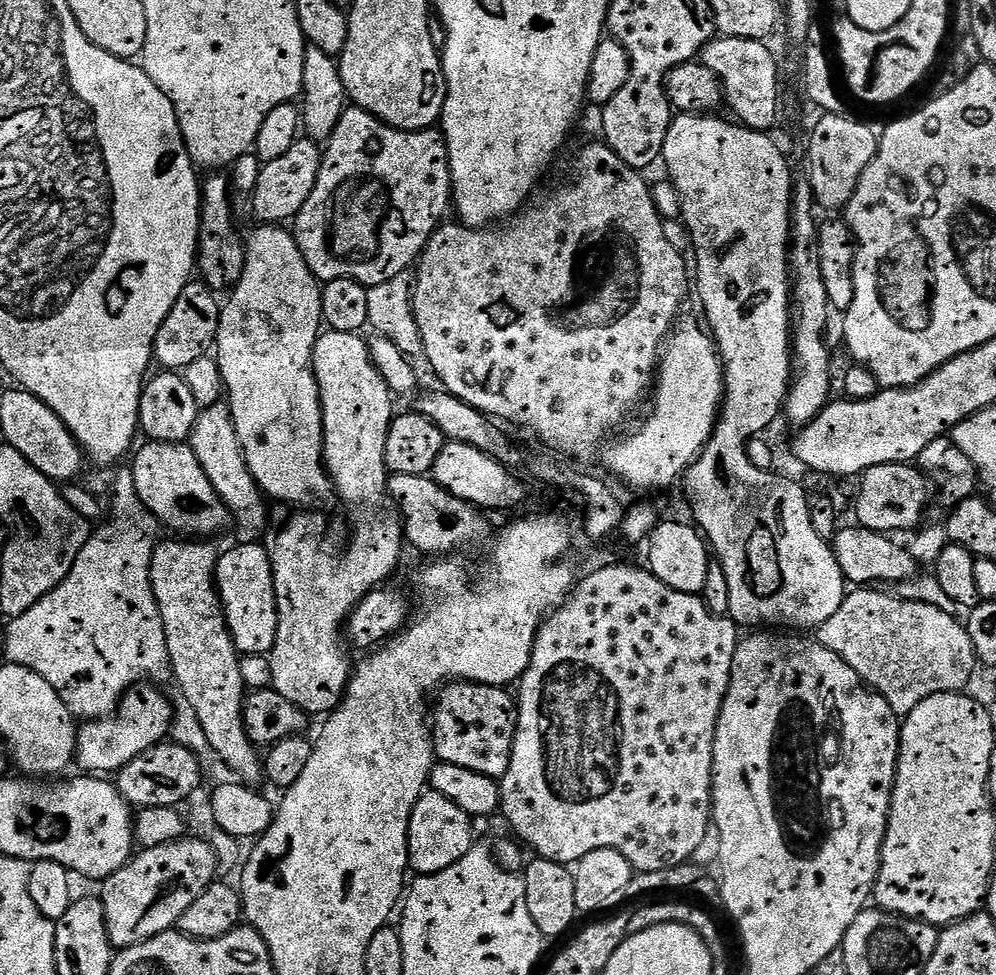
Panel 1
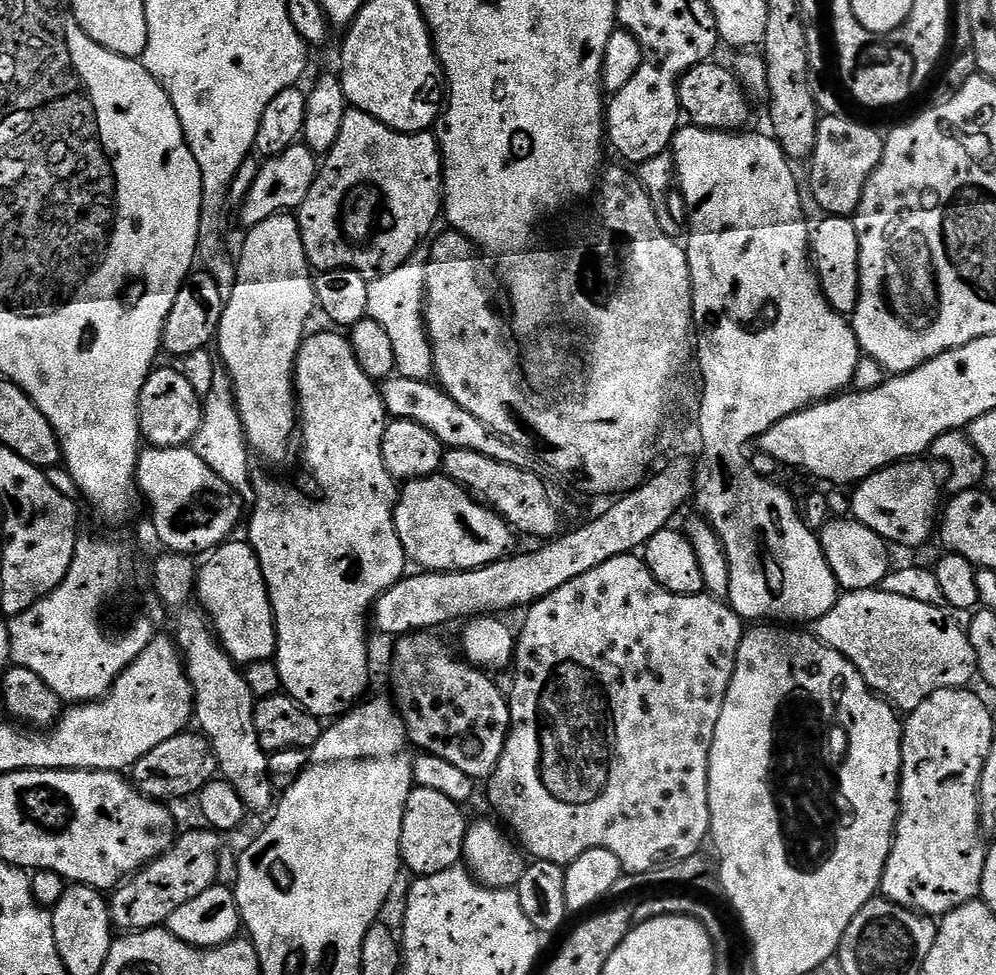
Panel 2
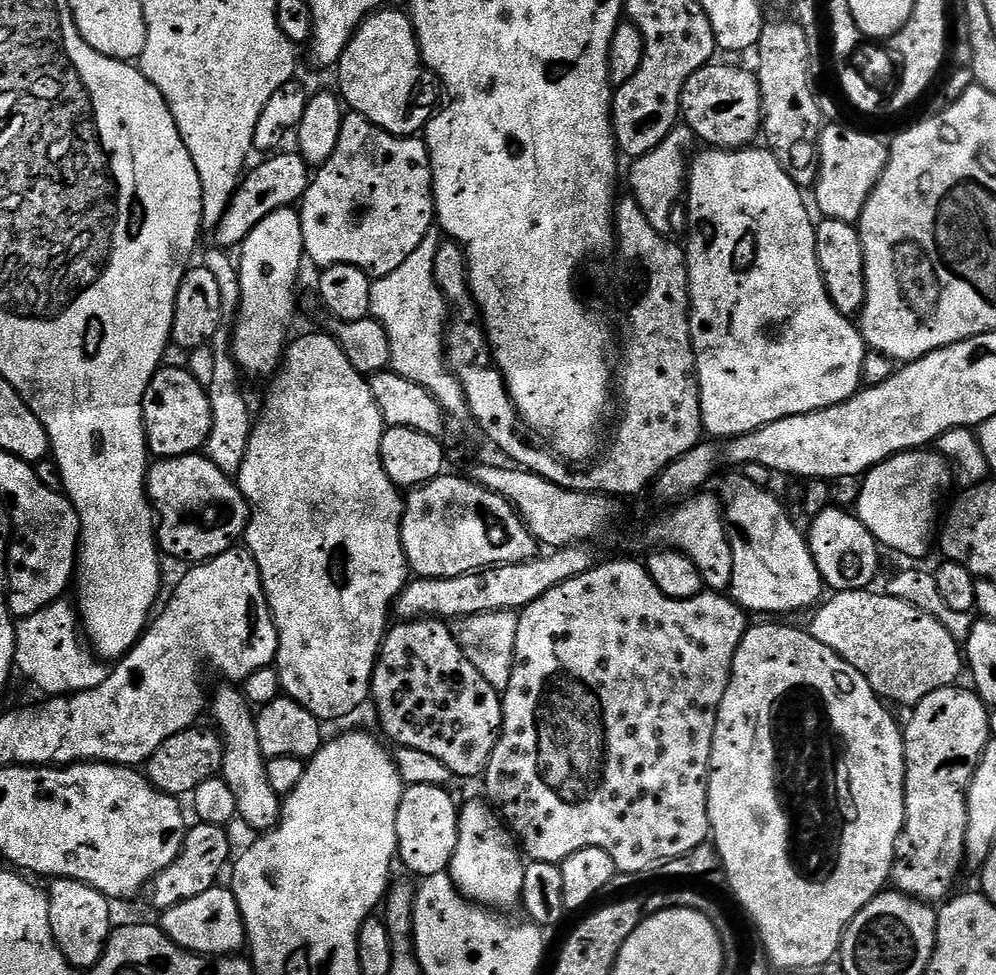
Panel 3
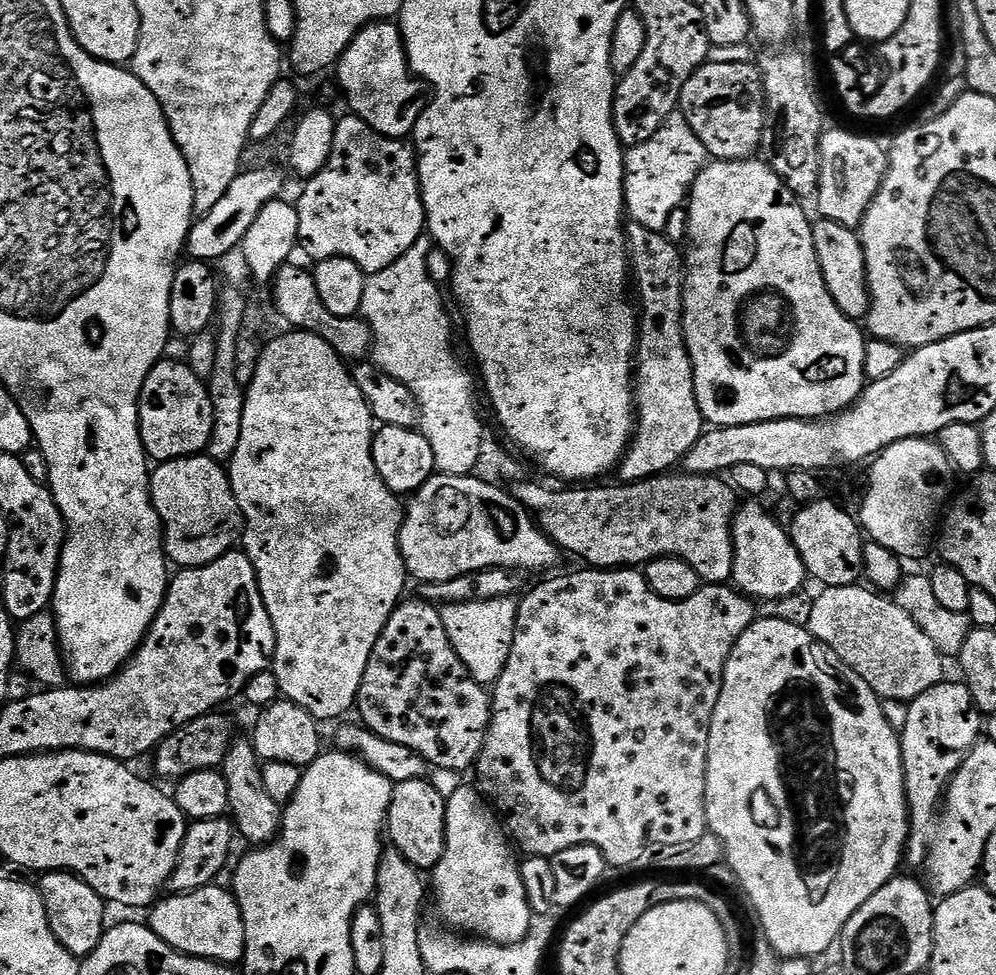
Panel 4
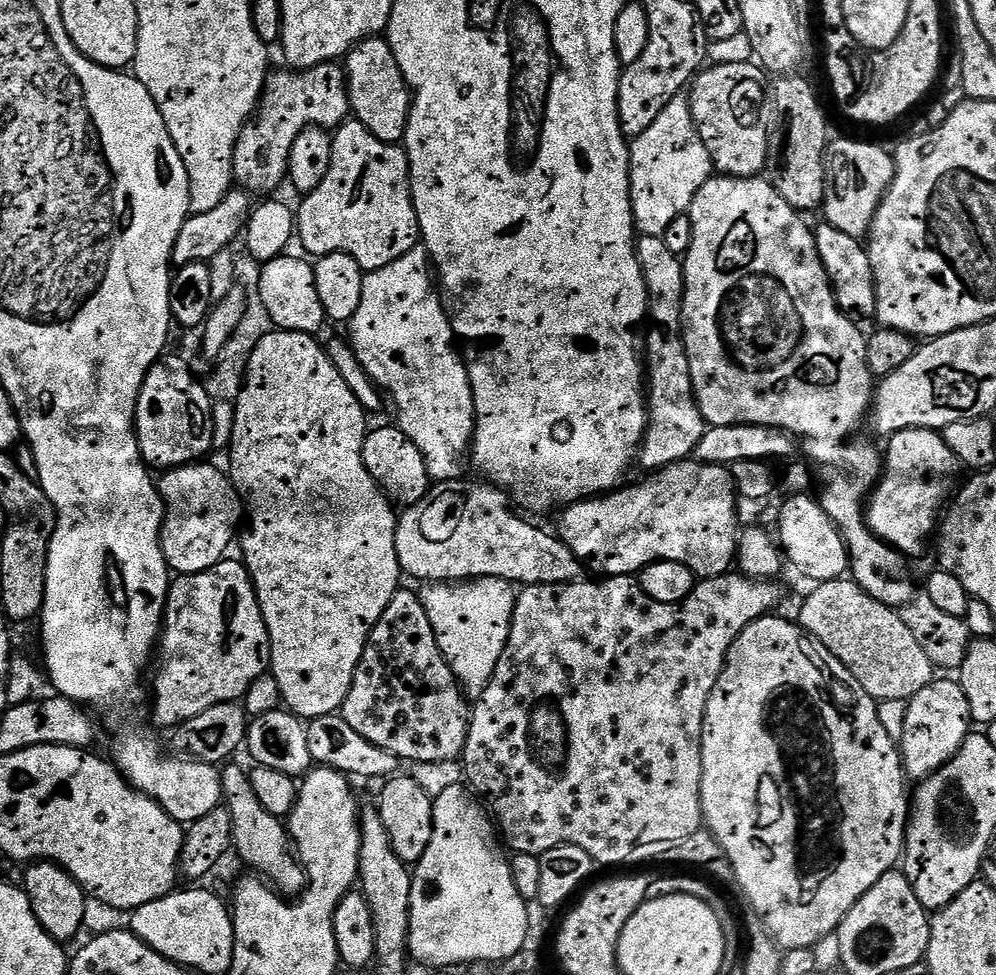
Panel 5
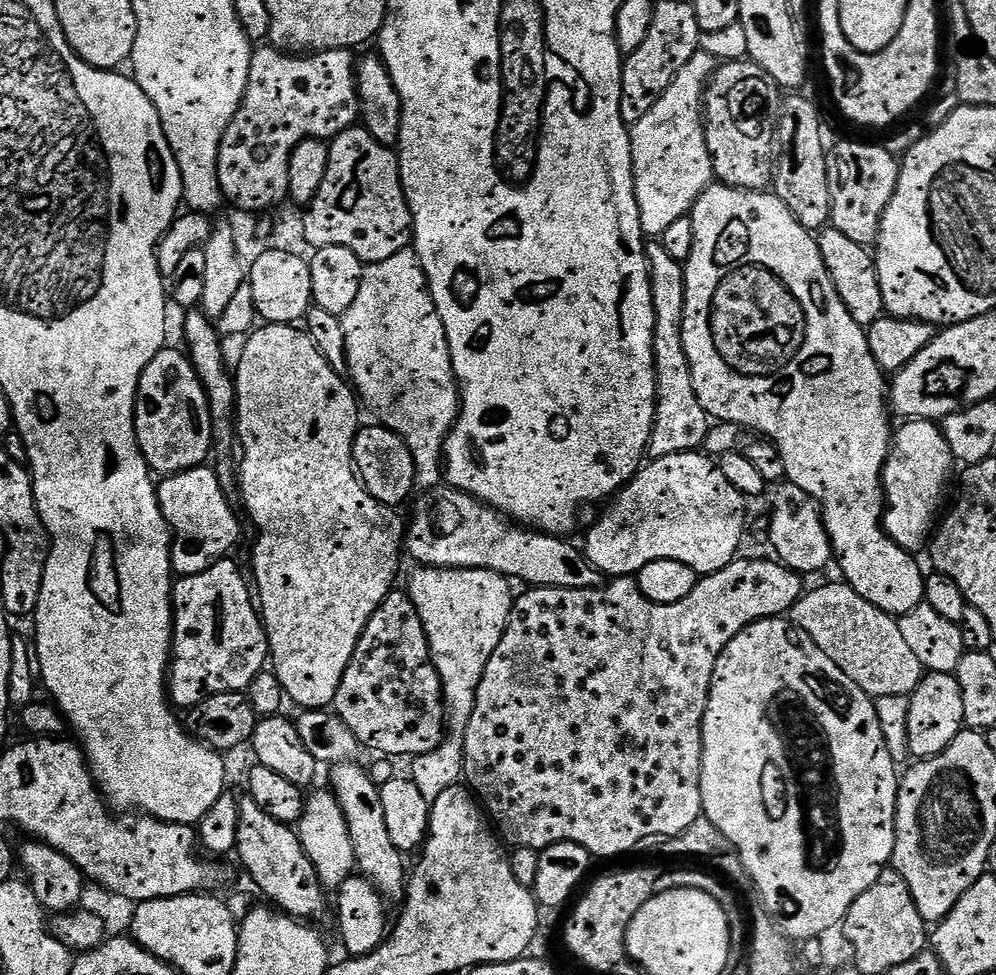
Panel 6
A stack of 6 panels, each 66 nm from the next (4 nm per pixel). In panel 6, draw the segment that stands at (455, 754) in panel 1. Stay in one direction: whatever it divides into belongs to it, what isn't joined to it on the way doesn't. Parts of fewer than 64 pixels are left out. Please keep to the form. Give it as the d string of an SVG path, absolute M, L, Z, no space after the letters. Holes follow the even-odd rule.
M407 591L389 592L382 606L374 610L340 683L334 711L342 718L342 722L346 722L346 726L350 726L365 749L373 748L384 756L415 758L430 754L430 750L438 750L438 746L446 738L444 683L432 661L432 651L428 645L426 630L422 626L422 618L418 616L418 610Z

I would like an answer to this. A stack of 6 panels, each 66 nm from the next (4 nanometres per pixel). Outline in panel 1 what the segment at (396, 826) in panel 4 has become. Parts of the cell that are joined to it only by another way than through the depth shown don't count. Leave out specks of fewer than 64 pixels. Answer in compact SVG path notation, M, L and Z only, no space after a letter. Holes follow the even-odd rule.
M428 790L414 806L408 827L408 866L421 876L438 874L458 862L472 849L473 817L442 794Z

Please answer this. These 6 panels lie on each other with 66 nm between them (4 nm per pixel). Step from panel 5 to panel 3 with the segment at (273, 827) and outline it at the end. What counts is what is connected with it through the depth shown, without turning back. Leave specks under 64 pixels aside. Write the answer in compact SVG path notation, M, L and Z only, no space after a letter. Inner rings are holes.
M224 687L228 688L220 688L210 696L213 720L211 723L218 729L218 735L224 745L222 778L226 786L230 786L230 794L234 794L237 817L241 821L244 819L250 827L257 828L257 833L263 834L269 828L276 827L280 819L282 798L266 778L266 758L258 746L253 705L249 704L239 687Z

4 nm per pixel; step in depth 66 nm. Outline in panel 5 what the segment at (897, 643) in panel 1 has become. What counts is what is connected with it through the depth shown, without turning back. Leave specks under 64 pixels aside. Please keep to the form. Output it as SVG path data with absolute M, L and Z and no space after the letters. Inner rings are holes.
M851 578L838 580L826 580L815 585L816 588L804 600L800 608L798 623L819 647L830 650L838 662L842 662L862 682L866 694L879 702L882 700L911 700L918 690L932 683L934 679L934 667L930 658L918 644L910 629L903 621L901 613L895 608L887 608L882 602L878 602L870 594L861 590L859 584Z

